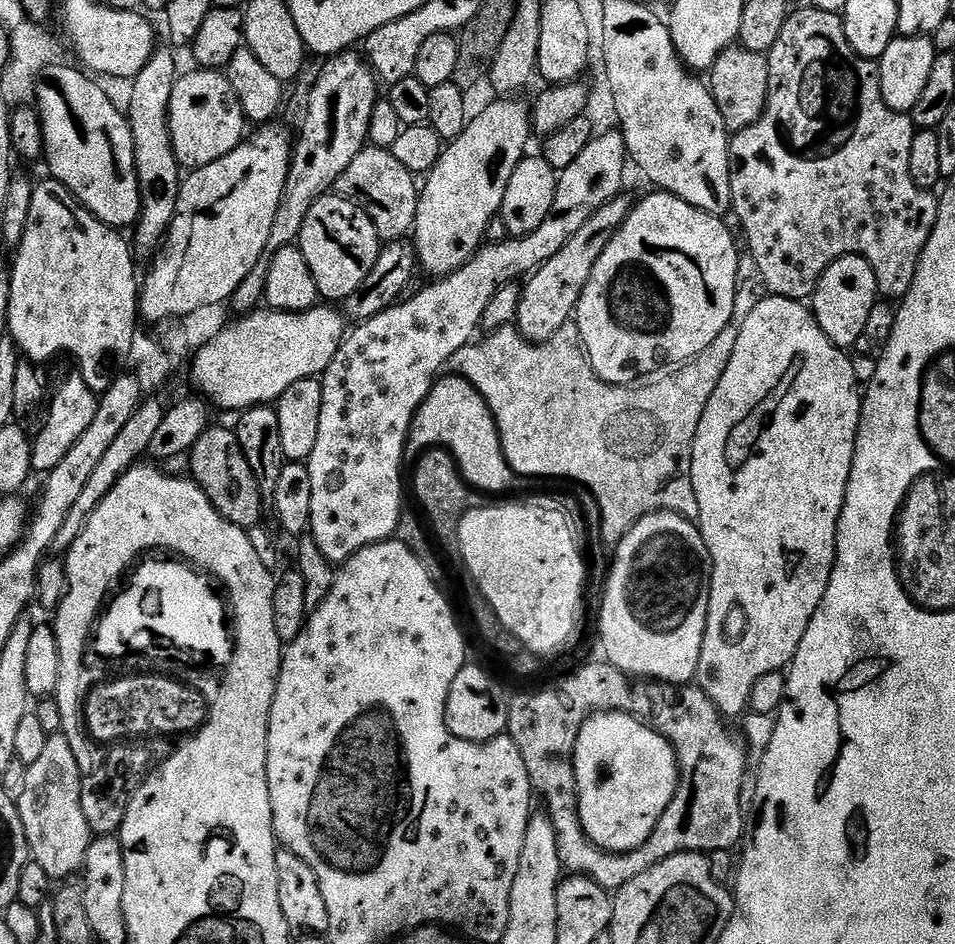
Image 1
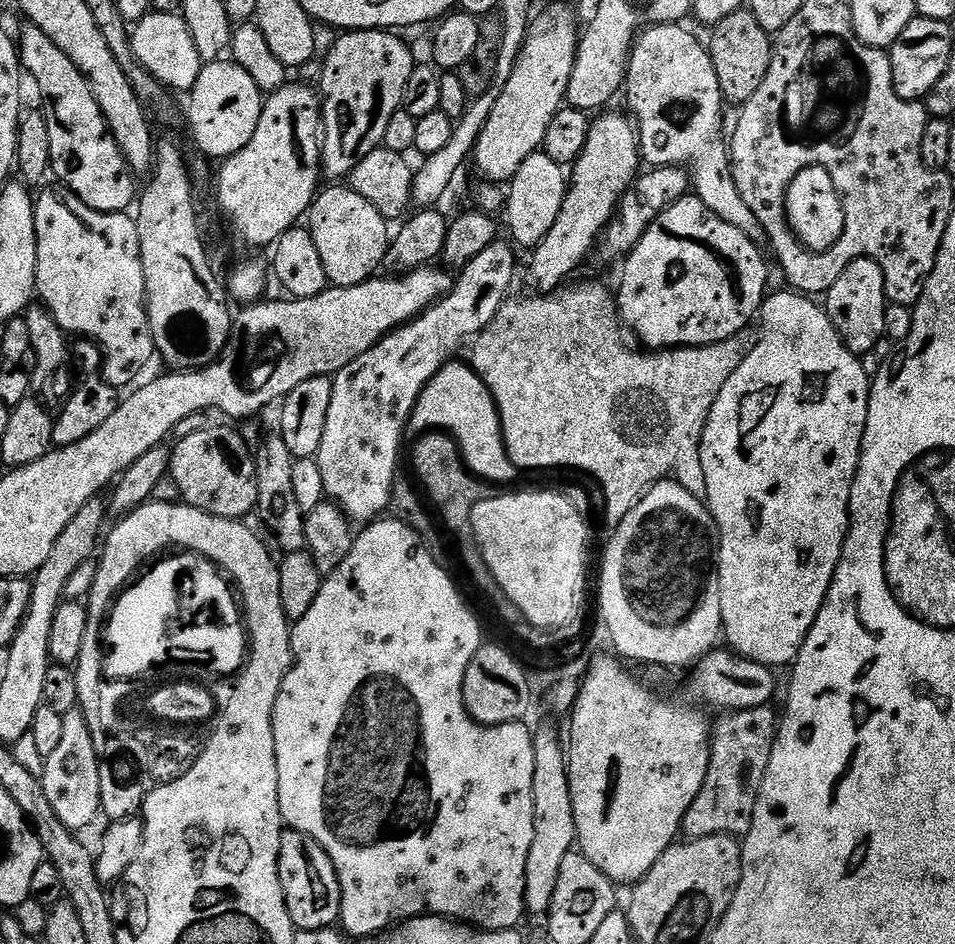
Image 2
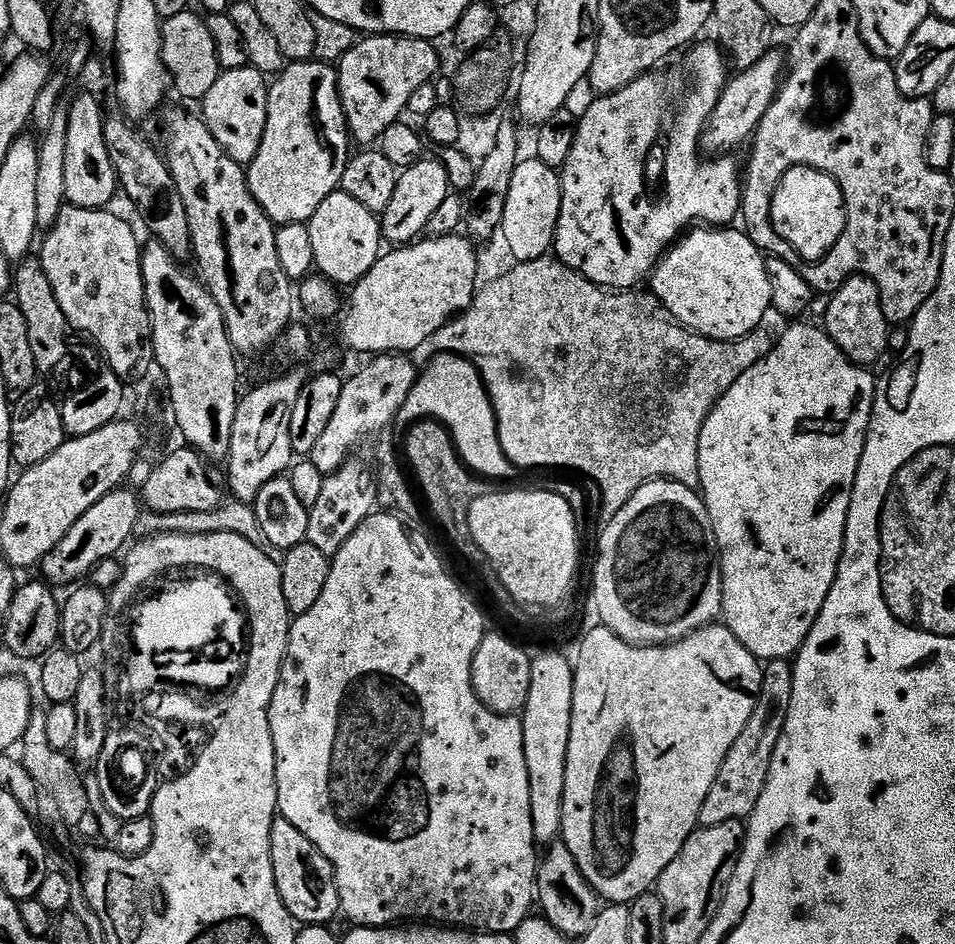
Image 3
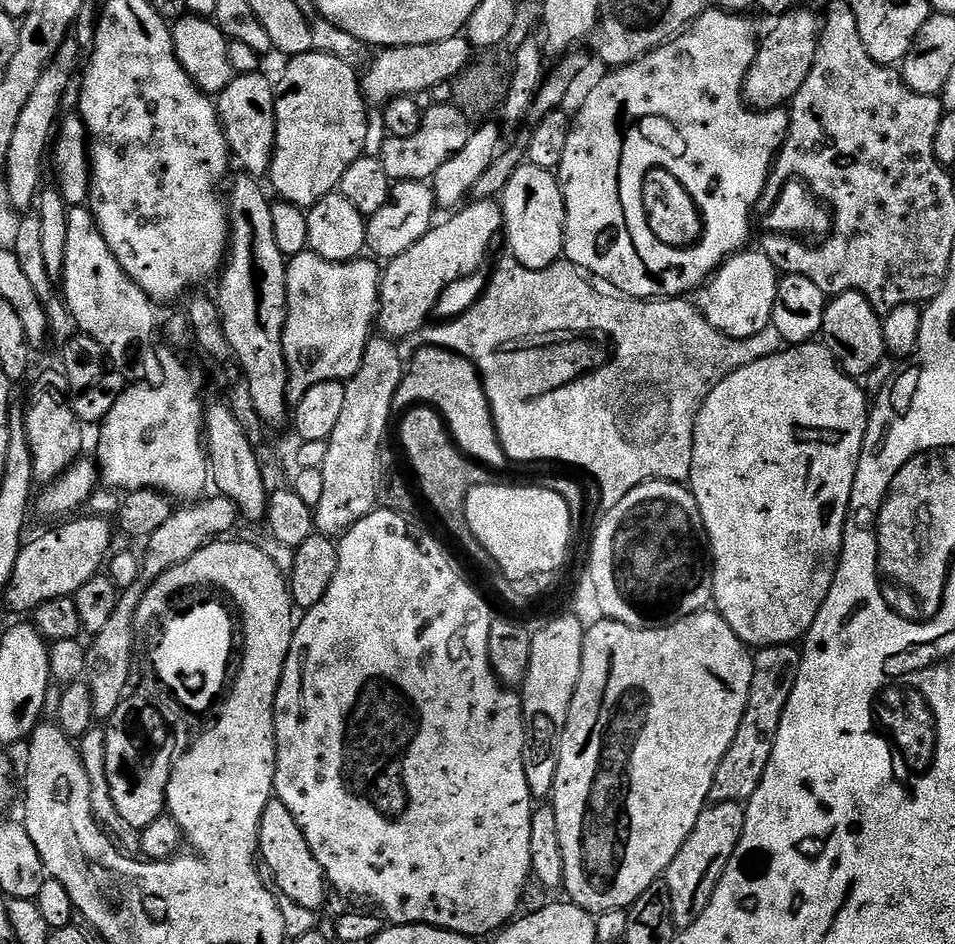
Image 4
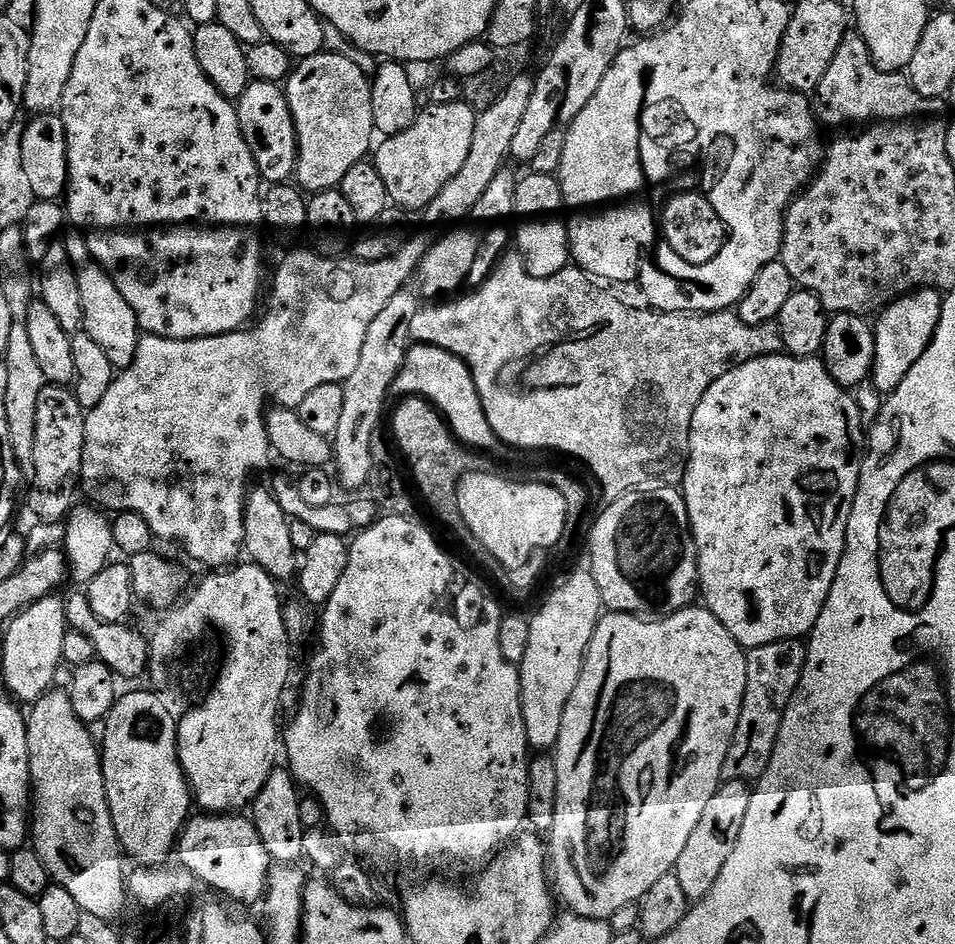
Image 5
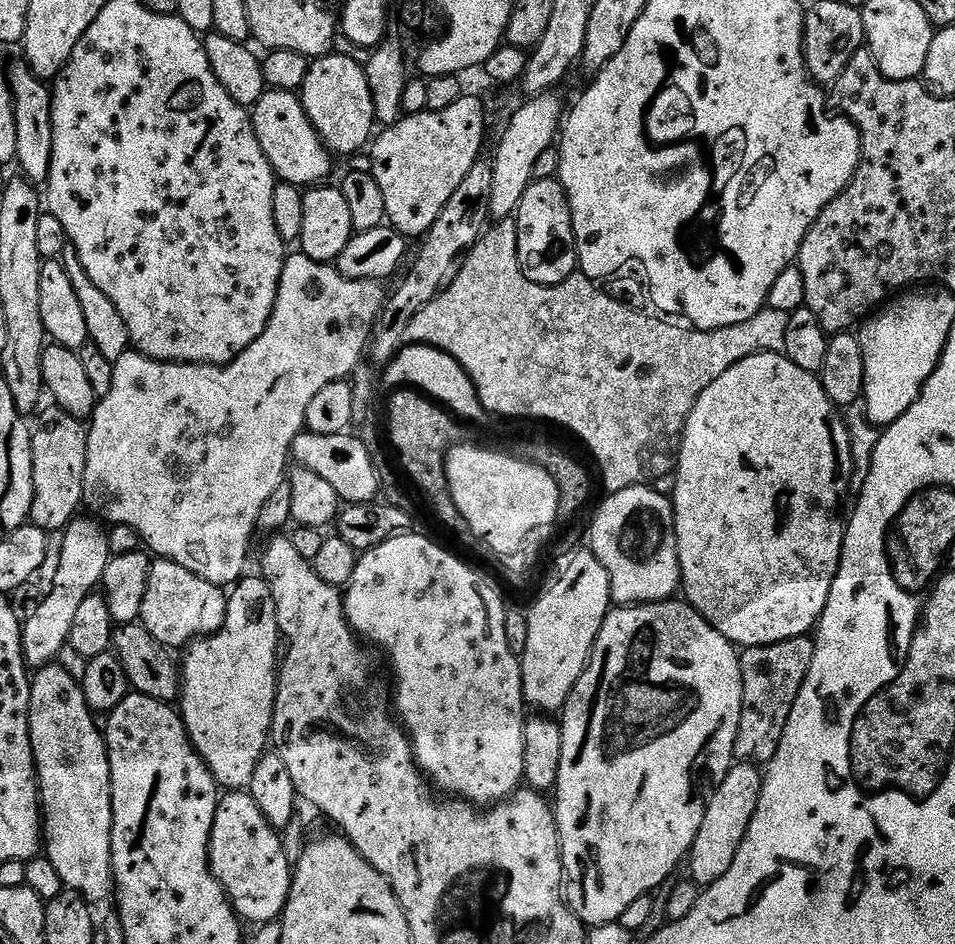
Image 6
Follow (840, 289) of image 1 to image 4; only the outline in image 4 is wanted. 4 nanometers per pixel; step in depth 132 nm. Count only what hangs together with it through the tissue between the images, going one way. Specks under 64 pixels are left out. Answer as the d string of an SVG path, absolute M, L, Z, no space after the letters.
M857 292L831 297L824 307L821 326L824 347L847 376L865 378L878 366L879 360L886 356L881 313L876 312L874 306L870 306L870 302Z

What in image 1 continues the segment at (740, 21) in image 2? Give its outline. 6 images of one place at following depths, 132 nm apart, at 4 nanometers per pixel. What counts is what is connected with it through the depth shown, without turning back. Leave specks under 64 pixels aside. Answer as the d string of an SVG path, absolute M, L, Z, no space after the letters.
M733 46L717 57L710 69L710 75L711 91L729 133L746 130L751 124L758 122L758 118L762 118L772 91L772 70L768 66L765 53L751 52L743 46Z

